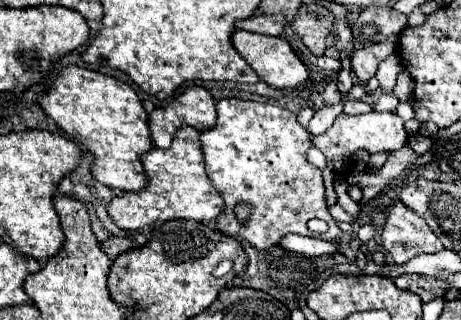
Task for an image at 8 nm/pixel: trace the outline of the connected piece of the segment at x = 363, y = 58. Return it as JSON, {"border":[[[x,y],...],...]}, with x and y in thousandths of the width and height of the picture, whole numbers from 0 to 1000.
{"border":[[[848,113],[848,125],[831,125],[831,131],[792,144],[792,150],[770,156],[770,163],[761,169],[766,225],[770,225],[770,238],[774,238],[783,256],[796,256],[800,244],[809,244],[813,225],[818,225],[822,194],[835,188],[844,169],[857,163],[857,150],[861,150],[861,119],[866,119],[866,113]]]}

